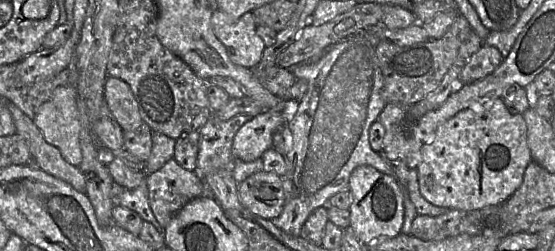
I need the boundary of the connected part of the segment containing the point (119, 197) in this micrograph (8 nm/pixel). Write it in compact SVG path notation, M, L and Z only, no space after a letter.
M146 180L135 189L125 189L114 182L111 197L115 206L122 206L137 212L144 221L151 223L164 234L164 230L151 210Z

